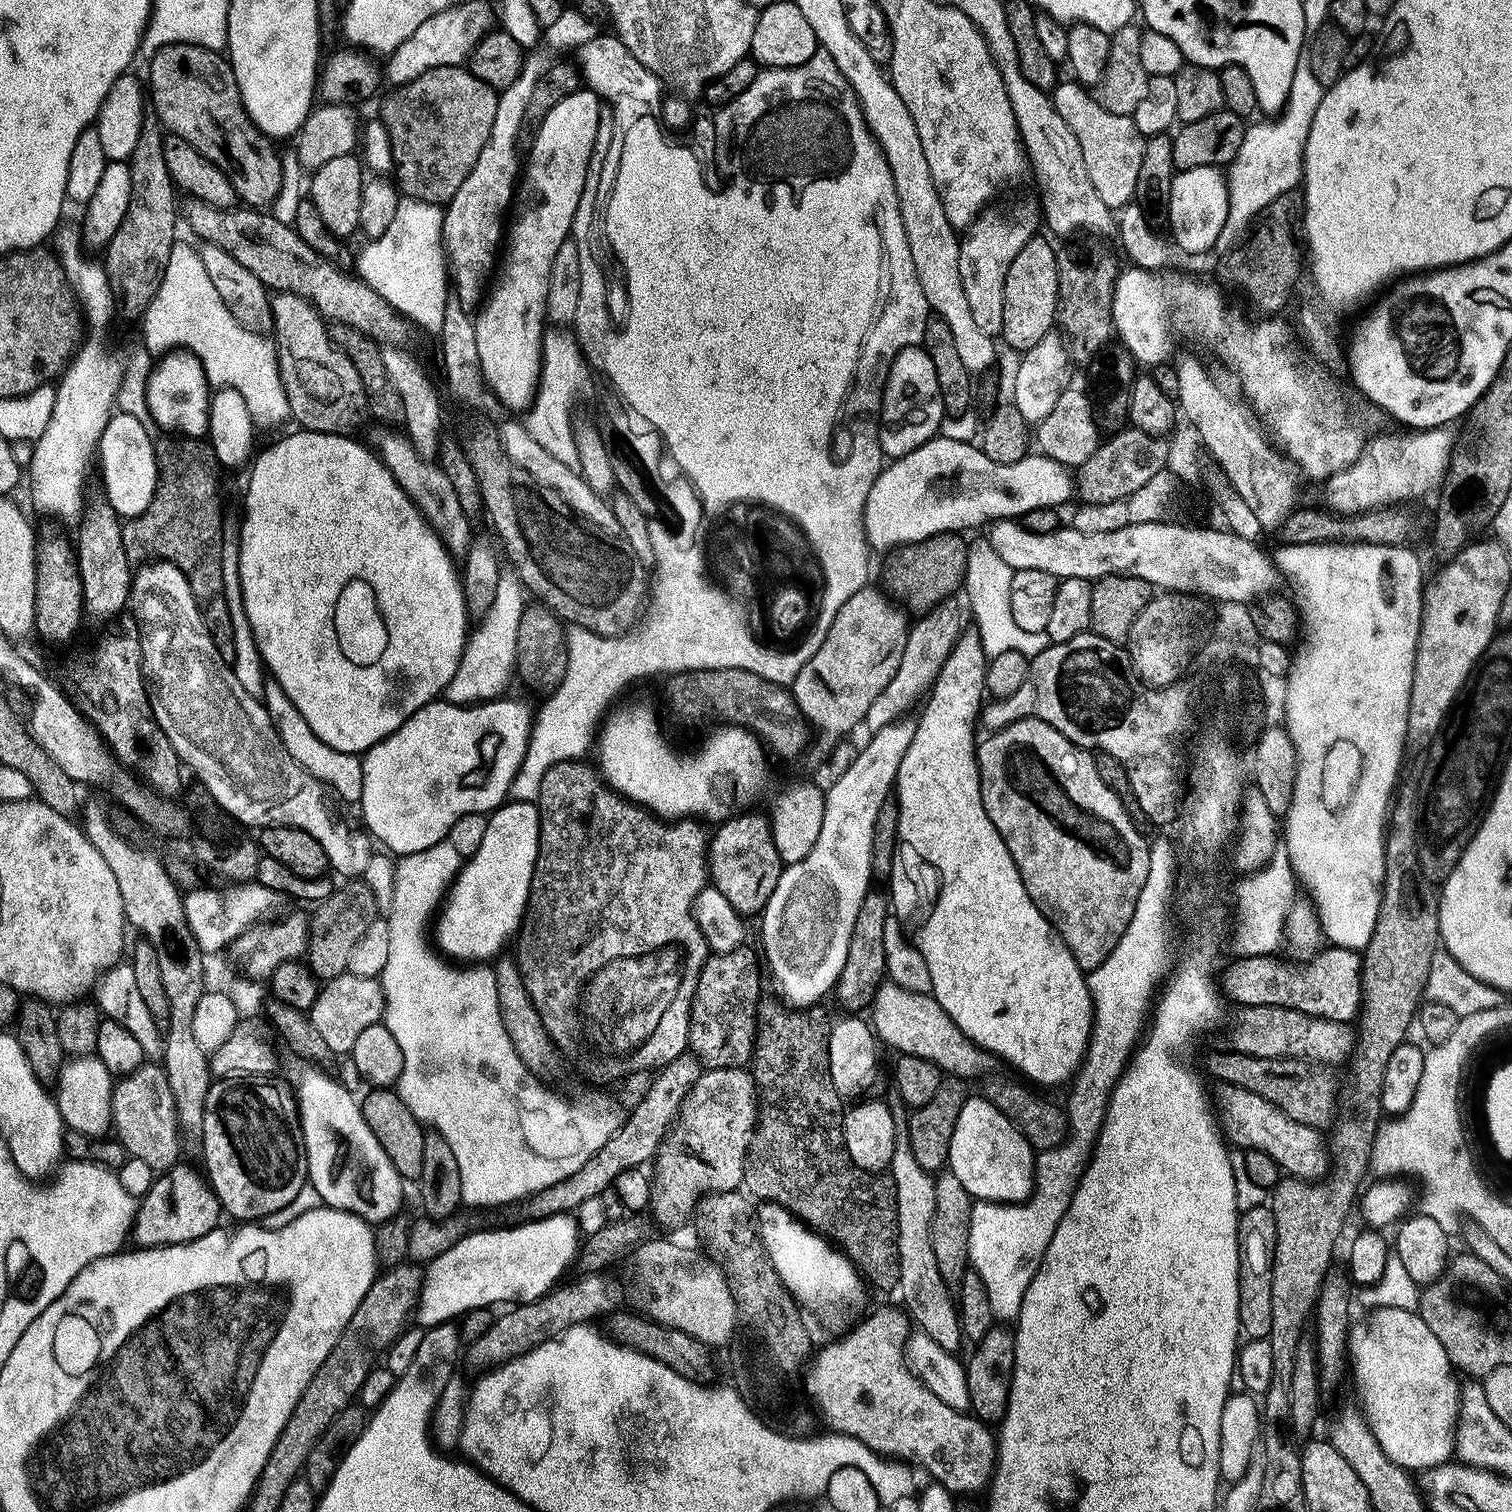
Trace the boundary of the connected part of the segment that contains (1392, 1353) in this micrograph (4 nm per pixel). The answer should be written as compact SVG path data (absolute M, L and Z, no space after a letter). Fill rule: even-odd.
M1393 1306L1393 1308L1376 1308L1369 1314L1365 1320L1360 1320L1351 1325L1348 1330L1348 1350L1347 1359L1350 1361L1350 1372L1356 1375L1356 1384L1360 1387L1359 1407L1362 1409L1364 1419L1368 1421L1368 1425L1372 1427L1374 1438L1378 1438L1378 1444L1382 1446L1382 1450L1393 1460L1398 1466L1409 1470L1427 1470L1438 1466L1439 1464L1447 1464L1453 1459L1454 1445L1456 1443L1456 1415L1460 1413L1460 1389L1461 1385L1456 1384L1456 1380L1452 1377L1454 1373L1454 1365L1448 1360L1446 1350L1442 1350L1442 1342L1438 1342L1438 1338L1434 1338L1434 1334L1430 1331L1430 1326L1426 1326L1426 1322L1421 1318L1419 1311L1409 1308L1401 1308Z

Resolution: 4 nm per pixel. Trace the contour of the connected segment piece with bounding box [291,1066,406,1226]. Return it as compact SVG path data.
M304 1066L301 1072L294 1073L292 1084L300 1109L300 1129L304 1135L304 1149L308 1159L308 1183L314 1186L321 1201L329 1208L352 1212L373 1226L401 1215L405 1181L400 1179L398 1170L394 1170L390 1158L386 1158L386 1150L382 1150L378 1138L374 1138L374 1130L366 1126L366 1118L357 1097L352 1097L338 1081L316 1066Z

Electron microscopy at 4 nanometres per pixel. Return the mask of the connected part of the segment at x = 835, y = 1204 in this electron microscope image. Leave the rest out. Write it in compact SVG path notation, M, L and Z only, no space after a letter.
M768 994L761 995L756 1011L756 1049L752 1052L750 1071L756 1079L758 1115L756 1131L748 1147L743 1187L757 1201L782 1205L801 1224L820 1233L852 1261L857 1272L871 1287L873 1284L876 1288L895 1289L900 1273L896 1241L896 1187L892 1184L891 1175L867 1172L862 1170L862 1166L854 1166L846 1150L846 1104L838 1090L834 1090L834 1078L830 1078L833 1021L828 1020L823 1007L797 1010L777 1000Z

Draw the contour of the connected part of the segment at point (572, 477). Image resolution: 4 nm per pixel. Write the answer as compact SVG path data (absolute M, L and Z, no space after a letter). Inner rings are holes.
M519 419L506 421L501 428L498 428L498 435L509 459L513 460L522 470L526 470L526 474L530 474L534 482L538 482L549 492L554 492L563 498L577 517L583 518L593 529L599 530L609 538L621 535L618 518L614 518L611 503L605 497L594 494L594 490L584 481L583 476L572 464L558 462L558 458L554 458L550 450L545 450L538 442L534 442L534 438L530 438L527 428Z

